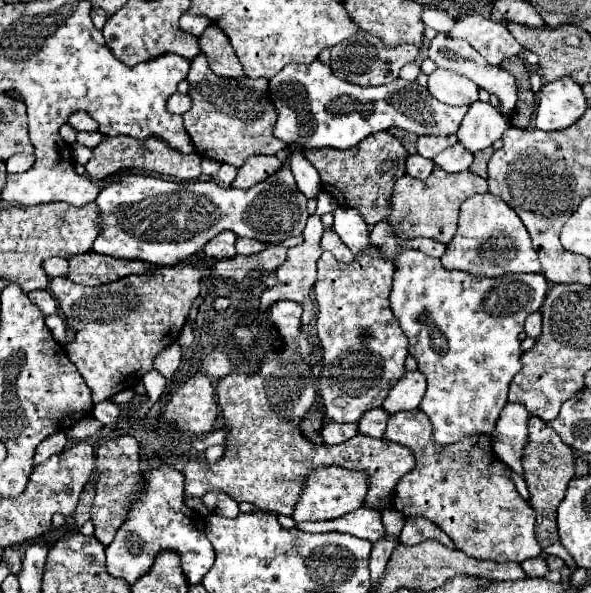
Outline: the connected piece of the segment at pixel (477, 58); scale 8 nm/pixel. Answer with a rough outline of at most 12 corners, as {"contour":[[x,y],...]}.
{"contour":[[439,32],[427,56],[497,94],[511,116],[517,86],[501,66],[491,66],[465,40]]}

